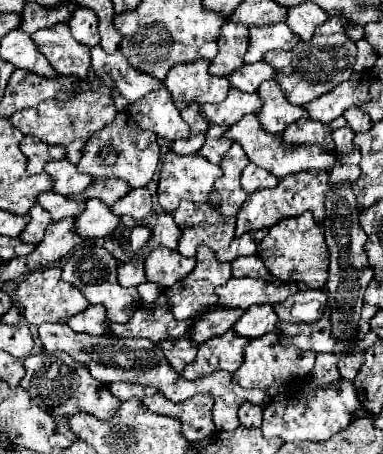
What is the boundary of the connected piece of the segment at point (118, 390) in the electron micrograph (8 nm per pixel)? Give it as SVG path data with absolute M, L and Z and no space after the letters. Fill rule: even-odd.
M110 383L108 389L120 401L126 401L126 399L132 399L132 397L144 399L144 385L140 385L140 383Z

